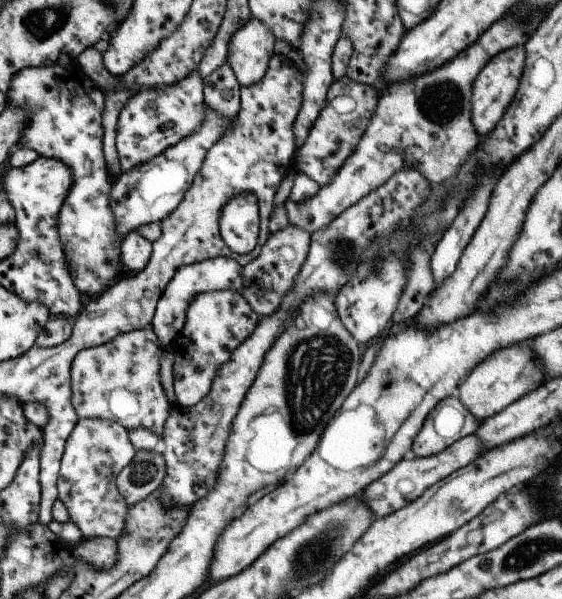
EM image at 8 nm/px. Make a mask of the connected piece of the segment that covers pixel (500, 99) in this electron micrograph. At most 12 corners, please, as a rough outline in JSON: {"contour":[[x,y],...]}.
{"contour":[[524,45],[491,58],[475,77],[470,121],[483,138],[519,86]]}

